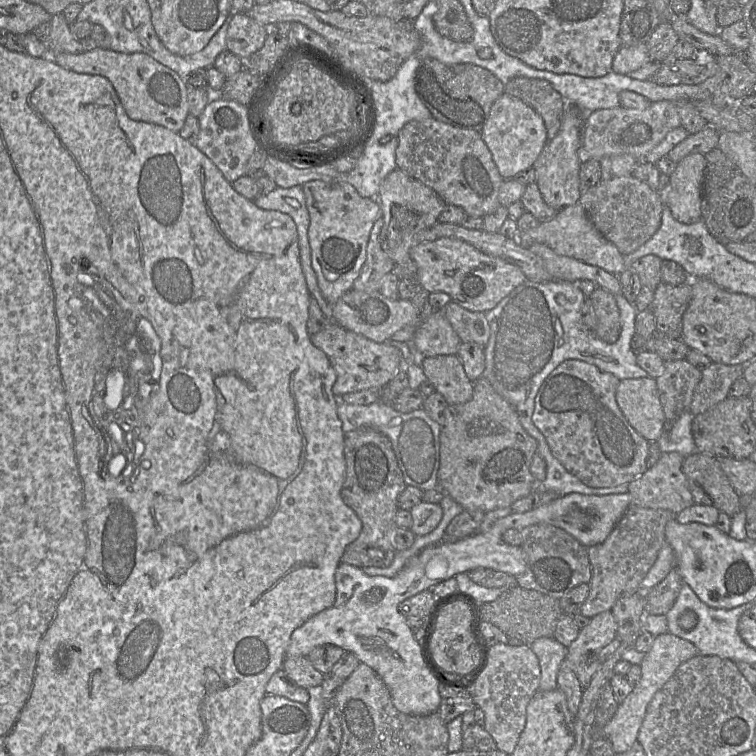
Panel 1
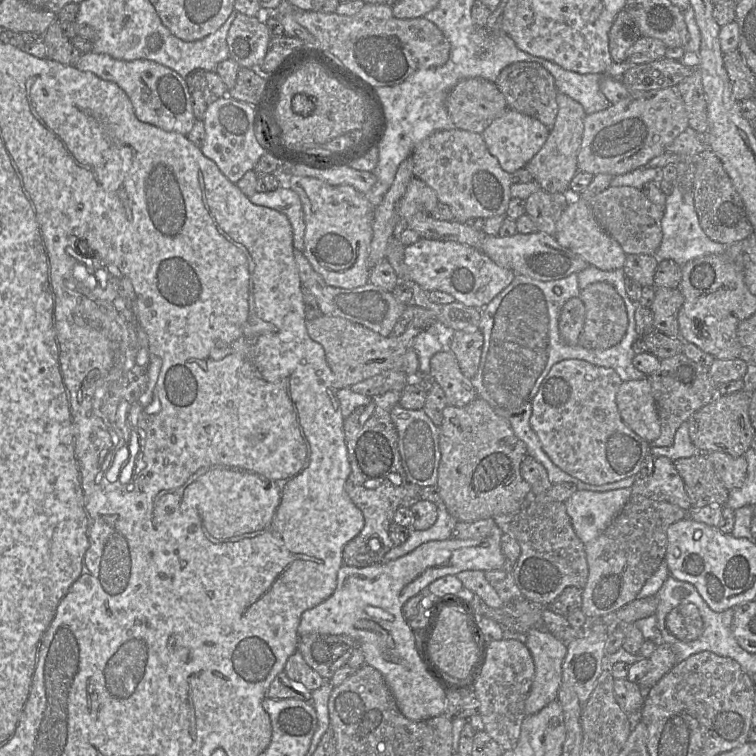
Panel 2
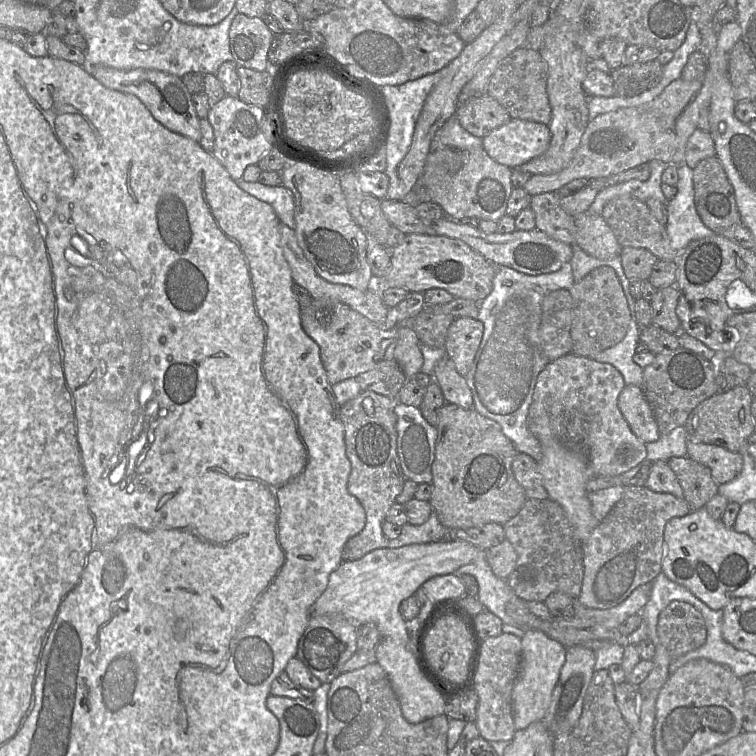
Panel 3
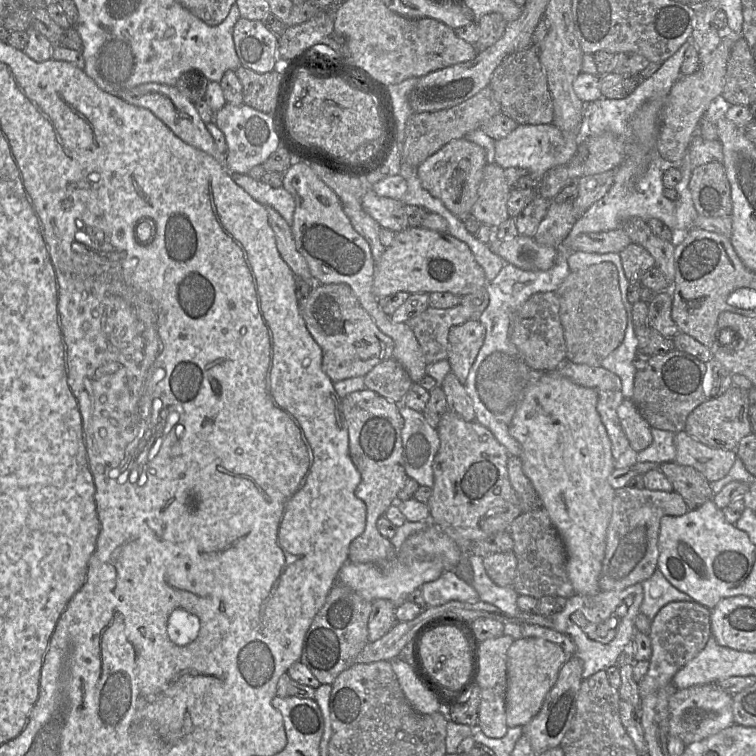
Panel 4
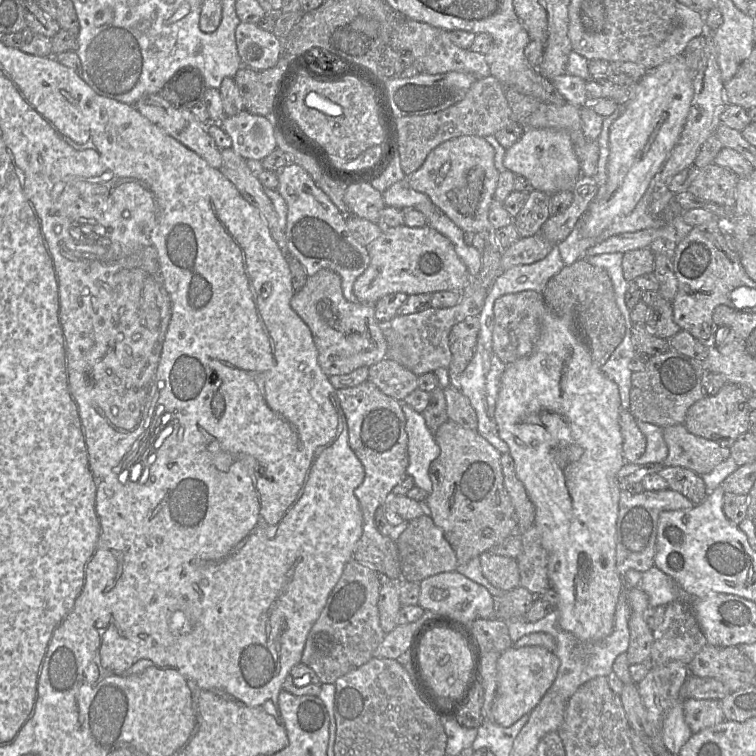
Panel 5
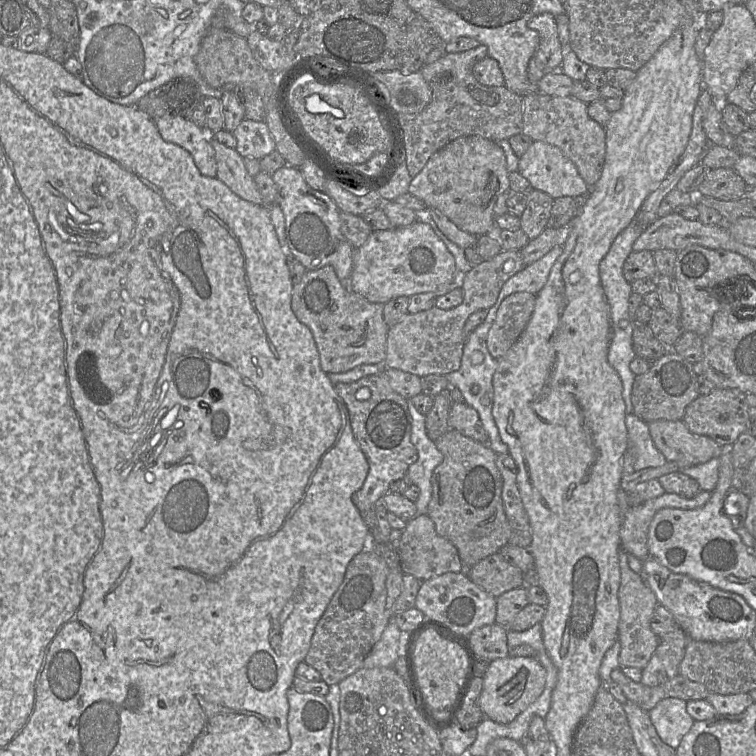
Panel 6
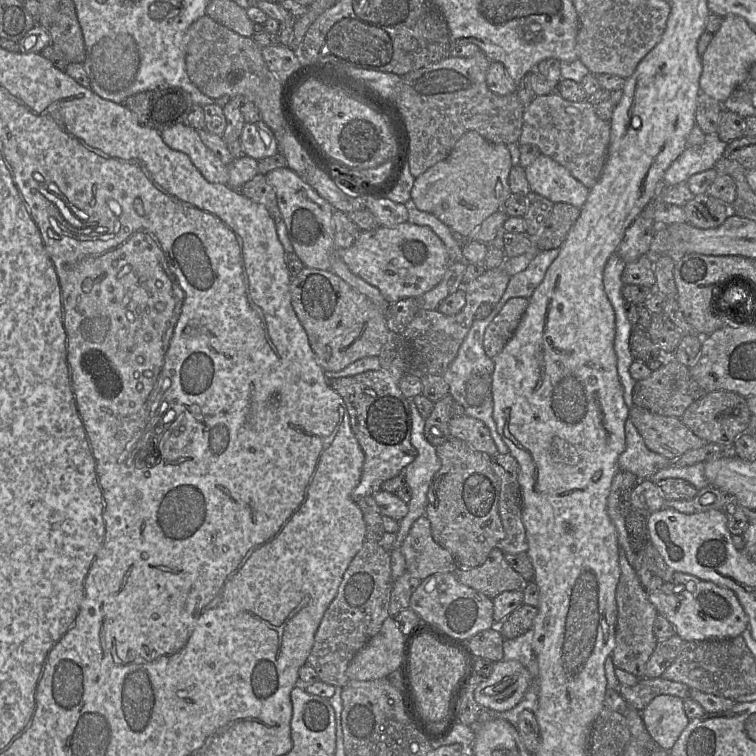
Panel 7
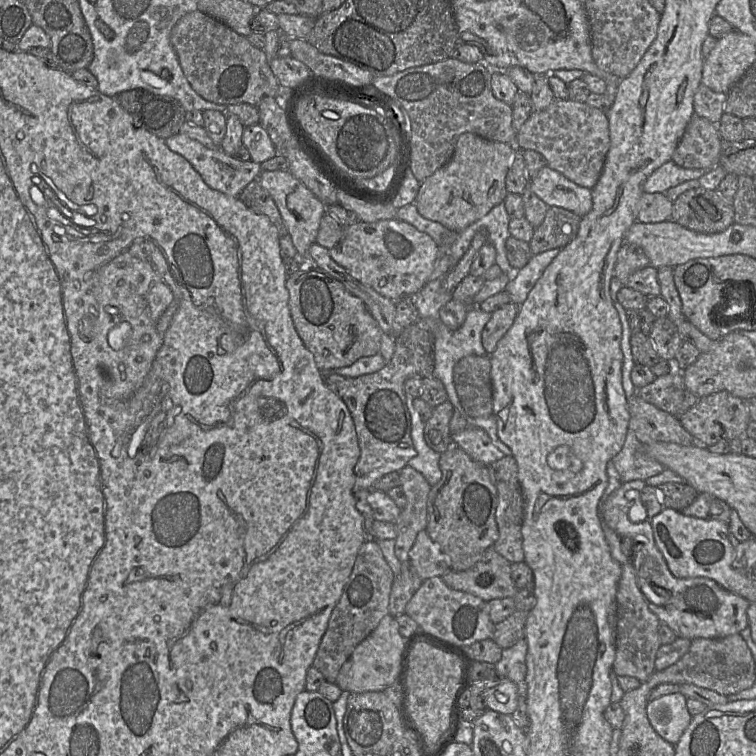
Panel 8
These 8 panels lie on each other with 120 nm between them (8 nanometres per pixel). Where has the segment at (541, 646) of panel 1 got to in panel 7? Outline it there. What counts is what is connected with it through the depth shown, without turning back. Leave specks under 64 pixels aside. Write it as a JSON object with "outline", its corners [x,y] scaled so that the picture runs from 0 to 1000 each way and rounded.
{"outline":[[[683,873],[657,874],[647,894],[635,902],[627,913],[628,927],[644,942],[667,942],[684,933],[698,913],[702,893],[698,886]]]}

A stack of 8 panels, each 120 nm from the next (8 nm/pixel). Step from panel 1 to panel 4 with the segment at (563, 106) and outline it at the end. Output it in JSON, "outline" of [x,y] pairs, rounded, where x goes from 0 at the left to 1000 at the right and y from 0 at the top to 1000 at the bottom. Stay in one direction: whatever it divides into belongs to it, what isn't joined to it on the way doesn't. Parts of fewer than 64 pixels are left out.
{"outline":[[[701,62],[669,75],[649,101],[648,116],[661,136],[663,148],[687,165],[713,165],[731,161],[731,134],[714,83],[713,70]]]}

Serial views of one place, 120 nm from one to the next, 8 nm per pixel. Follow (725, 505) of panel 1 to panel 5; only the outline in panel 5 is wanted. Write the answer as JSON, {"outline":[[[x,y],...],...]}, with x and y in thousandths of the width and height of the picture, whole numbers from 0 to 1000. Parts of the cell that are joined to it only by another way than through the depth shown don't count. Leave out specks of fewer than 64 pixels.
{"outline":[[[878,616],[870,627],[882,638],[885,647],[896,649],[918,668],[927,665],[938,649],[926,628],[899,616]]]}

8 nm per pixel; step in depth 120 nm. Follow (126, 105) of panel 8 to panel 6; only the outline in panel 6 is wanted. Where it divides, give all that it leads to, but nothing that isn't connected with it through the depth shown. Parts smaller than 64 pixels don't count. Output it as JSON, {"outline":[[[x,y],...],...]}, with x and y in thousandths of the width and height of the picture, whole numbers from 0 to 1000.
{"outline":[[[247,101],[234,102],[189,127],[177,140],[201,159],[214,153],[250,156],[269,131],[262,110]]]}

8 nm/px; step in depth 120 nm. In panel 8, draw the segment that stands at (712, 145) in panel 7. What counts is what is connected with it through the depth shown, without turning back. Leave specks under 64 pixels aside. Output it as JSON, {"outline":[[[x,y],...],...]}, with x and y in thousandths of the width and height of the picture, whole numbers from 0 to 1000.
{"outline":[[[886,212],[857,233],[851,243],[851,253],[880,255],[906,239],[925,237],[935,226],[934,224],[907,224]]]}

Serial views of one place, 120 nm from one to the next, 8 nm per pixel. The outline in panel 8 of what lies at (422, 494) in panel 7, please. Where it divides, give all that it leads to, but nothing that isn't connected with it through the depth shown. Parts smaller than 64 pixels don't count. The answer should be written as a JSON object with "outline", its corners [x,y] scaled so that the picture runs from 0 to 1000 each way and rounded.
{"outline":[[[546,532],[545,537],[546,540],[540,540],[540,542],[544,550],[544,578],[552,602],[544,606],[538,615],[554,623],[571,644],[585,631],[585,623],[581,616],[583,601],[565,589],[561,581],[562,558],[548,540]]]}

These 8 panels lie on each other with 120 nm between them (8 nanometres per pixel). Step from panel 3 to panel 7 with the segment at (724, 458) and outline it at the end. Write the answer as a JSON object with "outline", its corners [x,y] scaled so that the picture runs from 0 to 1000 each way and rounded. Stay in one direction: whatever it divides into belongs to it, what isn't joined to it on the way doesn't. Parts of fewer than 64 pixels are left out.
{"outline":[[[837,537],[832,553],[849,577],[856,593],[884,608],[893,608],[911,595],[935,585],[919,575],[899,553],[876,550]]]}

